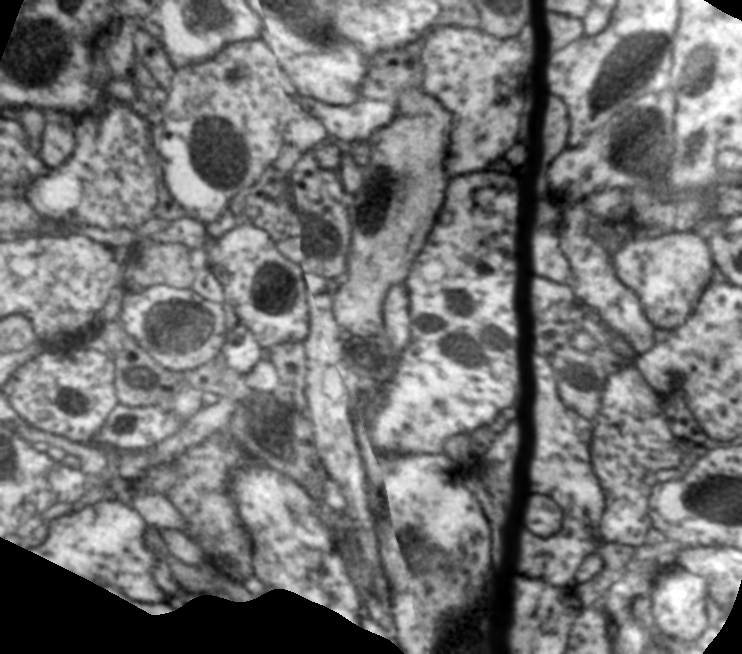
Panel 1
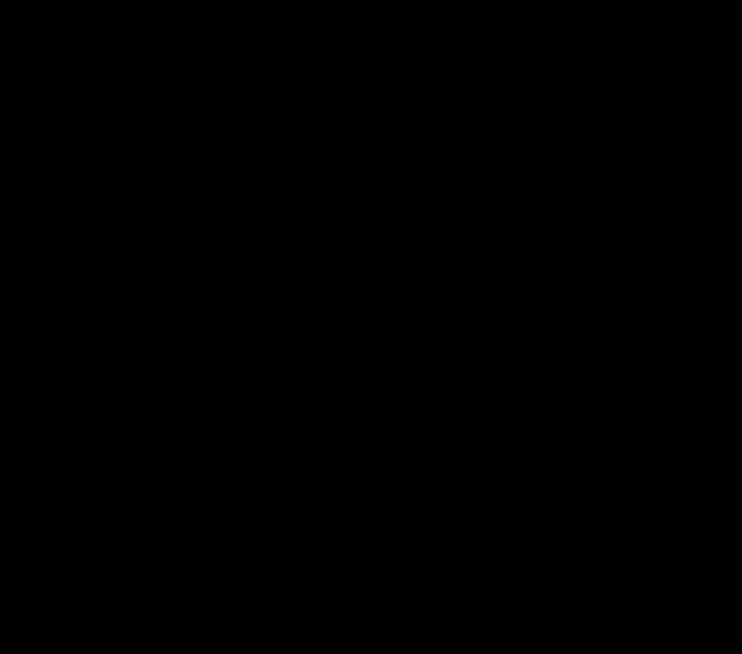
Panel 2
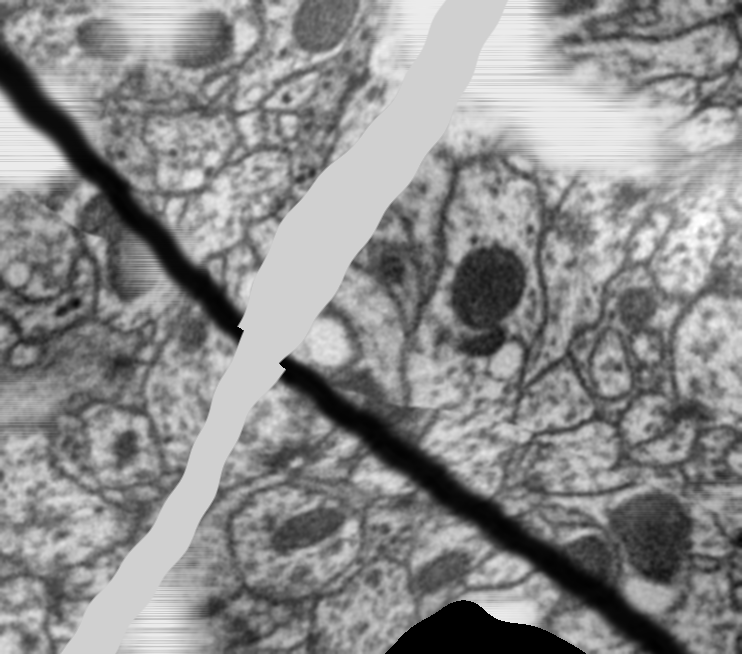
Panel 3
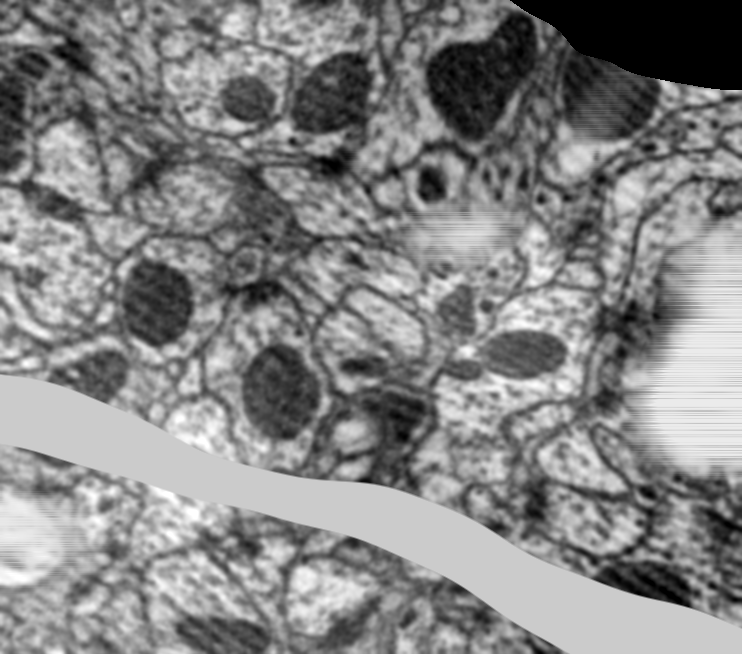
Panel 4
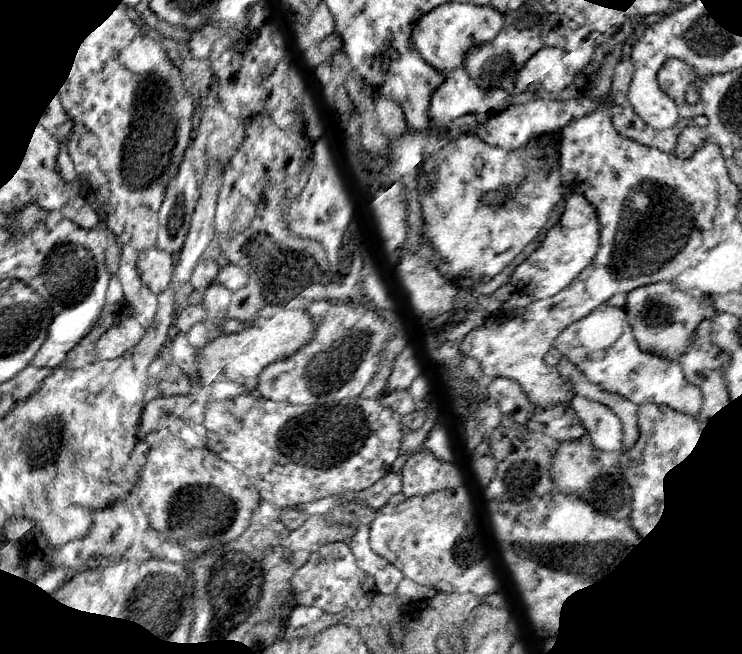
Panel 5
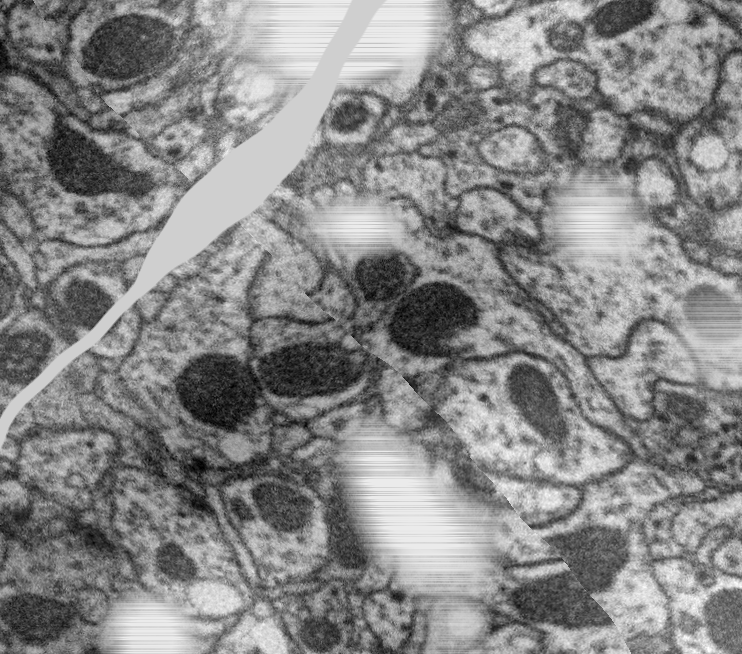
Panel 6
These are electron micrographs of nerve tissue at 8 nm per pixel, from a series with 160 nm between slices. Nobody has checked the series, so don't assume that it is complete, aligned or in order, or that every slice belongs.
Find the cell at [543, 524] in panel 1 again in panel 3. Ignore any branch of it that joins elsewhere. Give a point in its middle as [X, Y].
[707, 131]

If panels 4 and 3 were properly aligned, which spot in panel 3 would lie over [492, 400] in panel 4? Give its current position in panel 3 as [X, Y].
[474, 373]

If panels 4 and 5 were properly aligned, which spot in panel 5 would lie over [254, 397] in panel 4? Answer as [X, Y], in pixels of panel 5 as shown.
[318, 457]

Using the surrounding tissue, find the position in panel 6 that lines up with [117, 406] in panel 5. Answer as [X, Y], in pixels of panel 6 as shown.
[148, 207]

